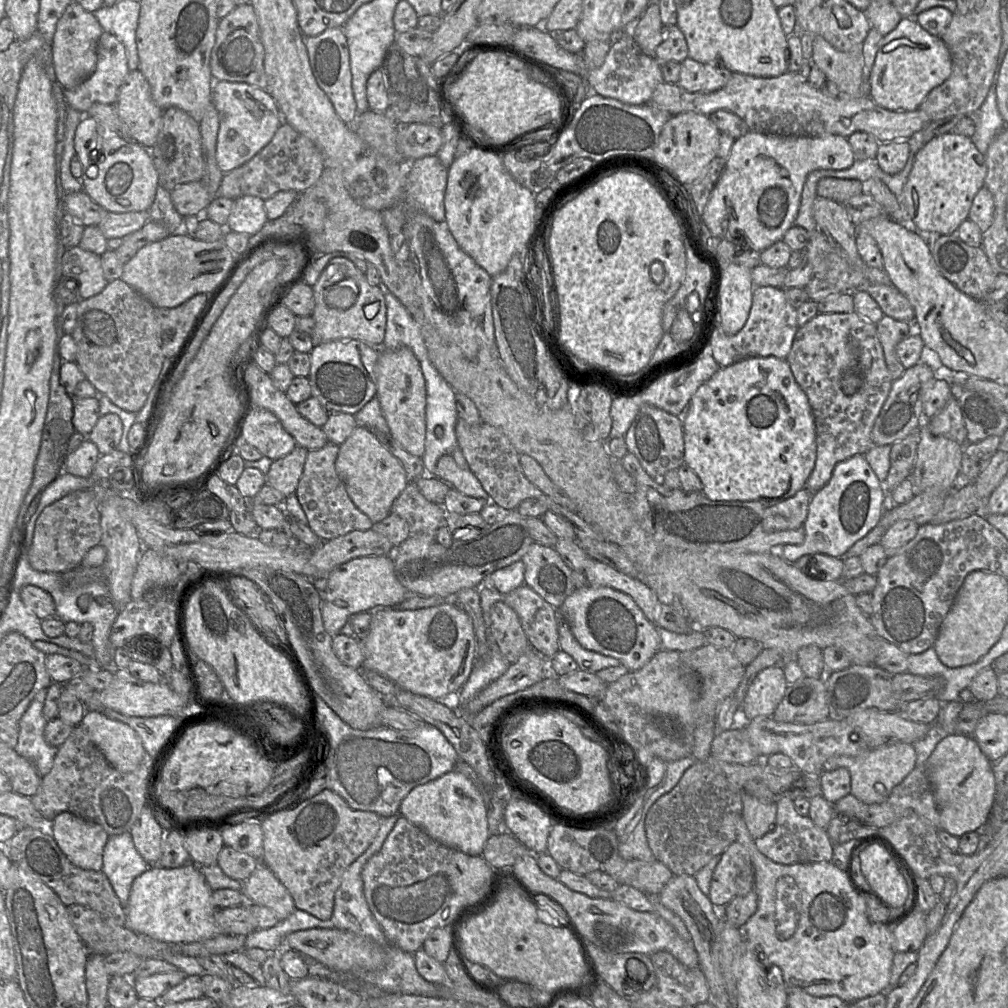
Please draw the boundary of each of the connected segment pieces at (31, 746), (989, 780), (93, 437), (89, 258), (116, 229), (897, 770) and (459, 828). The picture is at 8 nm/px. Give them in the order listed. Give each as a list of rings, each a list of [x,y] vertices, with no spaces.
[[[42,688],[33,698],[19,721],[16,752],[34,764],[43,778],[53,767],[58,747],[48,744],[44,738],[44,729],[48,720],[43,707],[48,689]]]
[[[961,733],[945,734],[926,761],[925,771],[940,814],[941,828],[958,838],[971,831],[980,831],[987,823],[994,805],[995,778],[993,763],[982,752],[973,736]]]
[[[108,413],[99,417],[88,439],[97,446],[100,455],[107,455],[117,450],[122,433],[123,424],[120,417]]]
[[[80,246],[66,249],[62,257],[63,276],[76,281],[79,299],[99,294],[109,283],[104,277],[101,256]]]
[[[149,210],[127,213],[108,212],[97,226],[107,239],[123,239],[125,236],[140,230],[148,221],[150,221]]]
[[[891,743],[870,748],[855,757],[832,756],[824,764],[825,771],[841,767],[847,768],[850,772],[852,795],[867,804],[882,803],[889,798],[894,787],[916,767],[916,751],[913,744]]]
[[[454,770],[412,789],[402,800],[399,814],[439,844],[471,856],[482,856],[490,836],[481,793],[470,779]]]

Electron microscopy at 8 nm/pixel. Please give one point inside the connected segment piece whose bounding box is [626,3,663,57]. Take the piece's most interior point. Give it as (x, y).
(647, 34)

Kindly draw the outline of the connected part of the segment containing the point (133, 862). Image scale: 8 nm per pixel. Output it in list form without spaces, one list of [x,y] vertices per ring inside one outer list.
[[[130,832],[110,835],[103,850],[102,872],[108,878],[125,909],[132,883],[148,869],[148,863],[135,848]]]

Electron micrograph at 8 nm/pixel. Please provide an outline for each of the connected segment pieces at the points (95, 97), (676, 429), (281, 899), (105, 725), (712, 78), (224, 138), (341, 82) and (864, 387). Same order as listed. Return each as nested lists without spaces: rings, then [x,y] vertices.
[[[103,31],[97,43],[96,54],[95,71],[77,87],[64,90],[67,105],[84,115],[94,103],[114,105],[119,89],[129,72],[124,45],[114,35]]]
[[[642,405],[624,438],[628,452],[637,457],[646,473],[657,483],[662,482],[668,471],[685,465],[682,417],[652,405]]]
[[[263,863],[242,883],[245,901],[272,909],[281,921],[287,919],[296,909],[287,888]]]
[[[87,710],[81,725],[116,770],[133,772],[143,761],[145,749],[142,741],[127,724],[110,719],[97,710]]]
[[[687,57],[681,63],[678,85],[691,93],[708,93],[723,88],[732,76],[725,68],[716,68]]]
[[[215,81],[212,103],[219,114],[216,159],[223,173],[231,172],[251,160],[272,140],[283,122],[278,106],[268,90],[246,83]]]
[[[328,28],[317,36],[305,37],[305,46],[318,86],[330,100],[338,117],[345,124],[350,124],[357,115],[357,105],[352,90],[349,48],[342,28]]]
[[[818,313],[799,327],[785,359],[795,381],[806,394],[815,423],[816,460],[805,488],[812,494],[823,488],[834,467],[855,455],[864,455],[872,446],[871,433],[879,412],[887,399],[893,380],[887,369],[877,326],[851,313]]]

